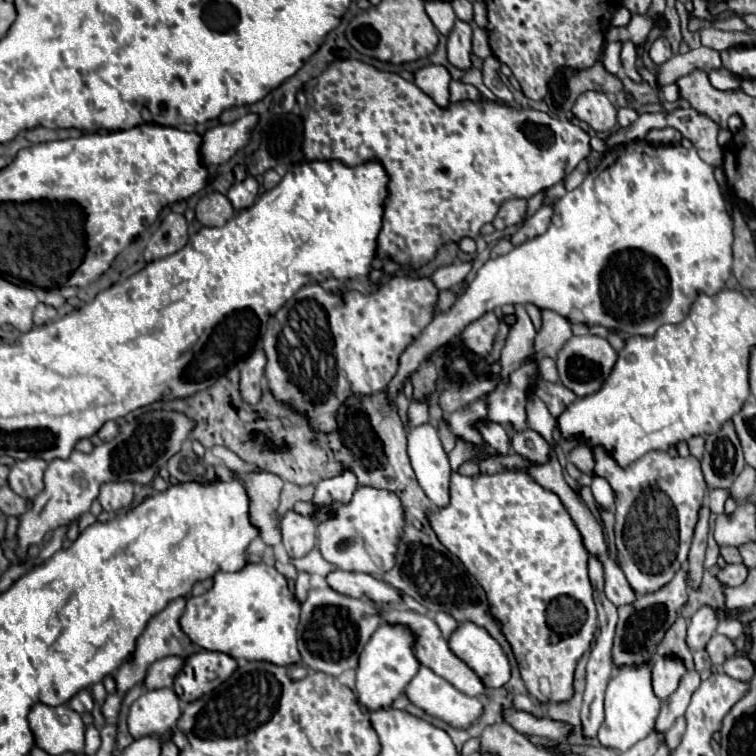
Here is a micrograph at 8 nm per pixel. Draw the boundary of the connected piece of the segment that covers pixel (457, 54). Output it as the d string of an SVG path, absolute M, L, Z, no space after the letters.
M457 20L447 36L447 56L457 68L471 68L471 26Z

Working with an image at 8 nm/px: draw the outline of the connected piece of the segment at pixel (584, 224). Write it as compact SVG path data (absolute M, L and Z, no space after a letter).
M647 140L621 144L605 154L601 164L585 176L581 186L555 202L553 220L545 234L515 246L505 256L487 260L457 302L447 312L433 316L423 334L401 354L399 372L389 384L389 396L397 396L405 378L409 378L433 350L457 338L465 326L485 312L497 312L505 304L535 304L541 310L547 308L565 316L571 324L599 324L629 336L649 336L661 324L681 322L701 290L709 296L723 290L731 276L731 244L733 220L725 208L713 168L699 158L695 148L687 150L681 144L663 146Z

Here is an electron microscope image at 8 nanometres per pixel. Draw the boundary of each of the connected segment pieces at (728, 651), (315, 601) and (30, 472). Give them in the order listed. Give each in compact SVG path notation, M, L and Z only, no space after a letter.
M713 634L705 650L707 650L707 654L715 666L721 666L727 658L731 658L735 654L733 642L723 634Z
M331 588L311 590L307 600L301 604L301 622L297 628L299 654L309 670L339 676L341 672L355 668L361 650L365 648L371 634L379 628L379 608L369 600L349 598Z
M37 456L15 462L9 470L9 488L21 498L33 500L43 490L45 468L47 468L47 462L37 460Z

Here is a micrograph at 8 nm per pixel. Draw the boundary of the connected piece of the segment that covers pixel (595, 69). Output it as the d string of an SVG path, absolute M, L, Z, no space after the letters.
M603 54L597 60L597 64L591 68L585 68L585 70L565 68L557 74L557 78L553 76L553 80L549 84L549 96L545 98L545 102L549 104L551 112L567 114L571 110L571 106L575 104L575 100L587 90L605 92L611 96L617 94L619 90L623 90L621 80L615 74L605 70Z

